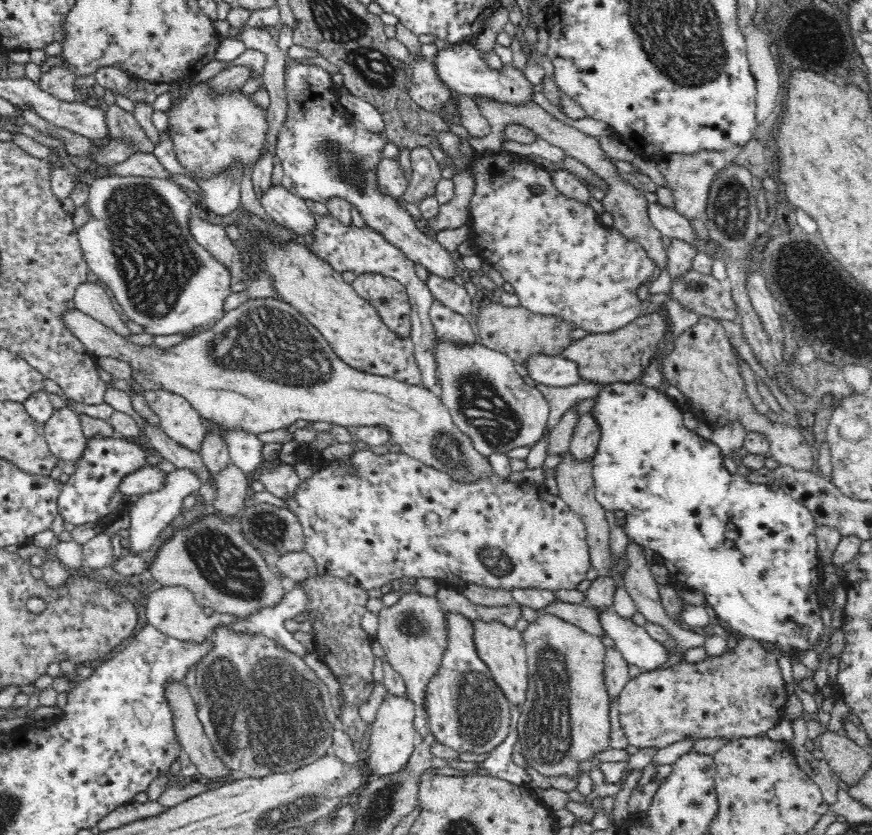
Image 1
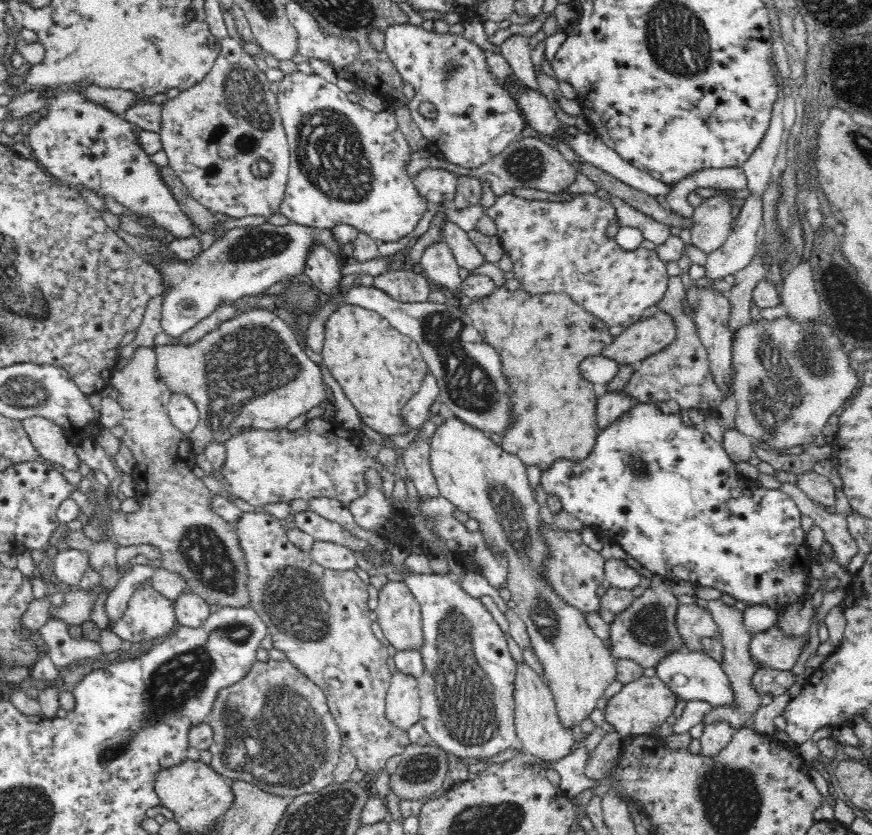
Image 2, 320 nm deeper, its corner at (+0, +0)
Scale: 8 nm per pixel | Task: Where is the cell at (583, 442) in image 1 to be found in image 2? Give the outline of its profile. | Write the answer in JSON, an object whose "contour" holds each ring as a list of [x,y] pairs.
{"contour":[[[623,389],[620,391],[606,392],[597,398],[595,416],[598,421],[598,430],[606,429],[615,420],[618,420],[625,412],[628,412],[639,402],[637,398],[626,394]]]}

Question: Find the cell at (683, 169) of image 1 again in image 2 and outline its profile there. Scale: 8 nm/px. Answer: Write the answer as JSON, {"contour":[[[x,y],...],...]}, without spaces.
{"contour":[[[748,189],[726,191],[726,195],[728,196],[726,198],[714,196],[714,198],[704,199],[704,204],[698,206],[694,216],[691,217],[696,223],[691,232],[691,244],[706,255],[718,250],[732,233],[733,208],[726,199],[732,197],[738,199],[738,202],[743,202],[750,198],[750,191]]]}

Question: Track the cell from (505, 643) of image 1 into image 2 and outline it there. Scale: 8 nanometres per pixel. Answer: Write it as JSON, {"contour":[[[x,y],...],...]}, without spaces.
{"contour":[[[518,664],[514,684],[515,727],[520,750],[538,758],[542,763],[556,763],[574,751],[575,737],[570,728],[561,723],[556,701],[546,680],[528,665]]]}

